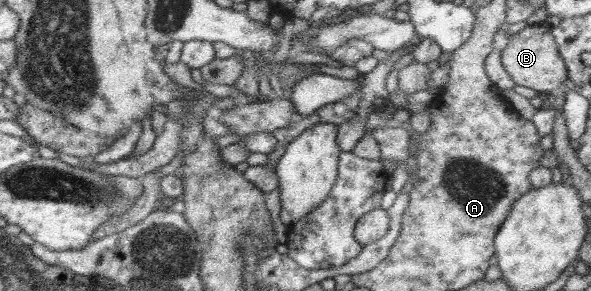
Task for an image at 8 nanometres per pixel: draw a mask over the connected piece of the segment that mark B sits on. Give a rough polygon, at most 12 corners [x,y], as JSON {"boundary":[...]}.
{"boundary":[[551,26],[509,36],[502,64],[515,84],[553,93],[568,72]]}

